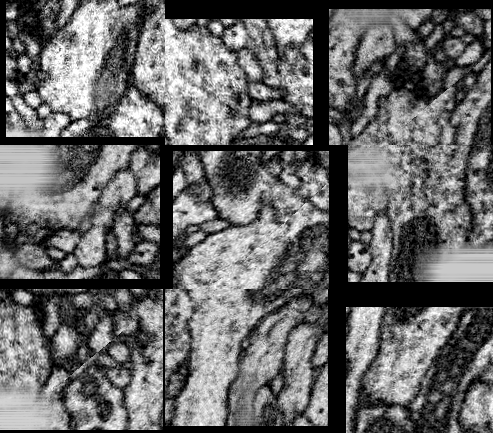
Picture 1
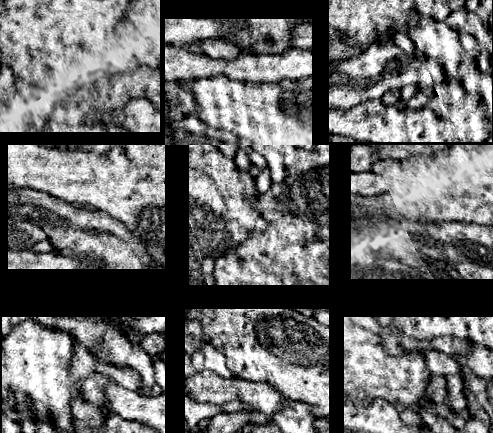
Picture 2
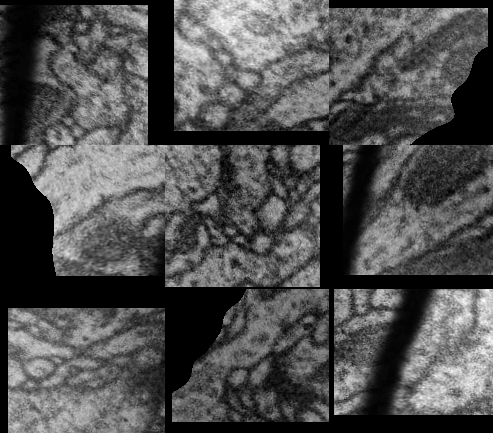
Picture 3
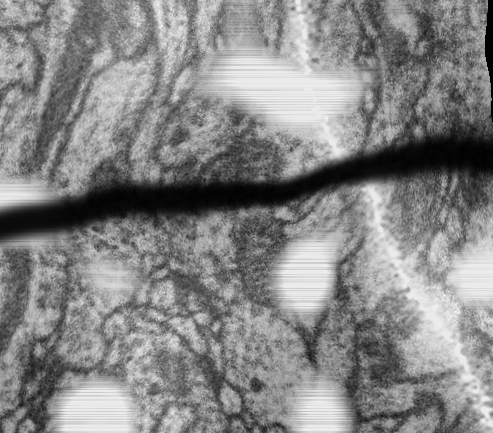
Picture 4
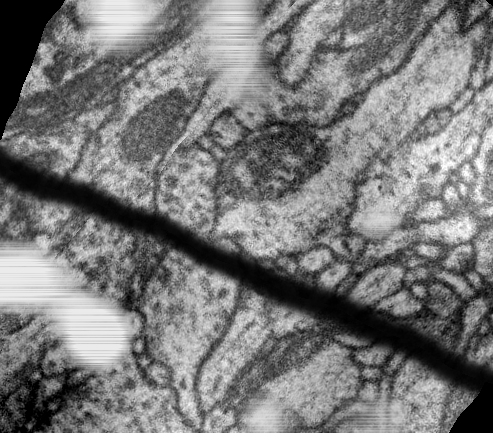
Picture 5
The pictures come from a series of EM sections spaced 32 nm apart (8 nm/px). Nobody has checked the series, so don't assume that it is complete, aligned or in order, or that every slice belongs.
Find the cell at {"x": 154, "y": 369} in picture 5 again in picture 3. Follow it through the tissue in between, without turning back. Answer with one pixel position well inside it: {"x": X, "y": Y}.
{"x": 193, "y": 29}

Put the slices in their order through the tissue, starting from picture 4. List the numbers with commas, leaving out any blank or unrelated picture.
4, 2, 5, 1, 3

